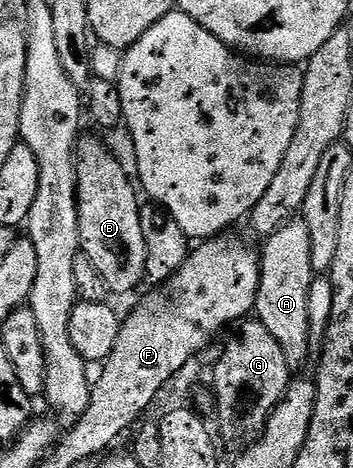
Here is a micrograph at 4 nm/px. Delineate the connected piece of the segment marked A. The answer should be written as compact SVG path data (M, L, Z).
M289 220L267 235L268 242L259 251L260 287L255 317L273 333L282 347L288 365L299 368L314 349L310 328L310 288L314 271L310 264L310 228L303 220Z

